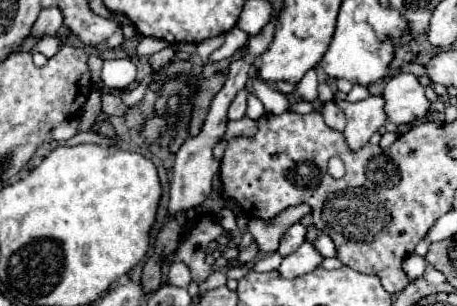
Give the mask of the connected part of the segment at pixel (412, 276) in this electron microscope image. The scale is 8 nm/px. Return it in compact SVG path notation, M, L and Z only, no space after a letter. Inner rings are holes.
M410 254L410 256L404 260L402 269L410 280L415 280L424 274L426 266L427 262L425 258Z

